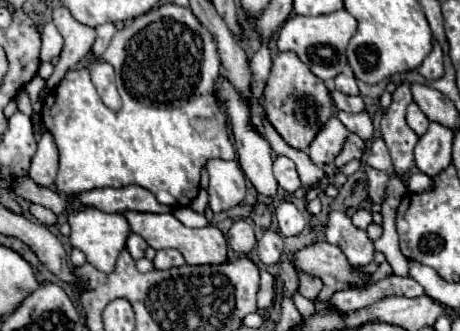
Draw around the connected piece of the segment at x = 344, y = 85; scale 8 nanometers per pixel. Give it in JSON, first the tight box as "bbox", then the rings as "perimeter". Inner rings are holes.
{"bbox":[332,74,358,96],"perimeter":[[[338,74],[332,82],[334,88],[338,88],[340,92],[344,94],[350,94],[350,96],[358,96],[358,86],[356,86],[356,78],[350,76],[350,74]]]}

